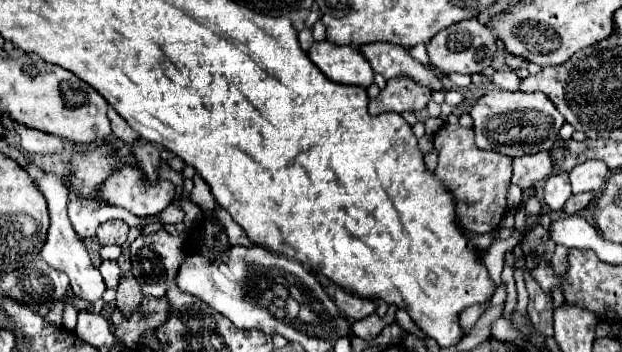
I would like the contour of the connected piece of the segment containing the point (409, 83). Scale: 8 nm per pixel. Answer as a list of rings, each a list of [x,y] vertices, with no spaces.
[[[409,75],[393,77],[387,81],[387,87],[369,103],[369,113],[379,115],[385,111],[421,111],[431,99],[431,89],[415,83]]]

